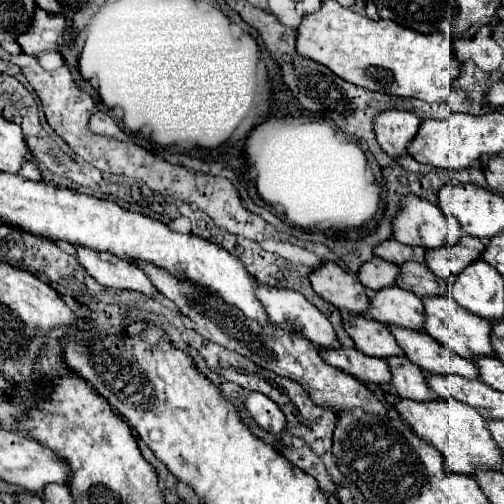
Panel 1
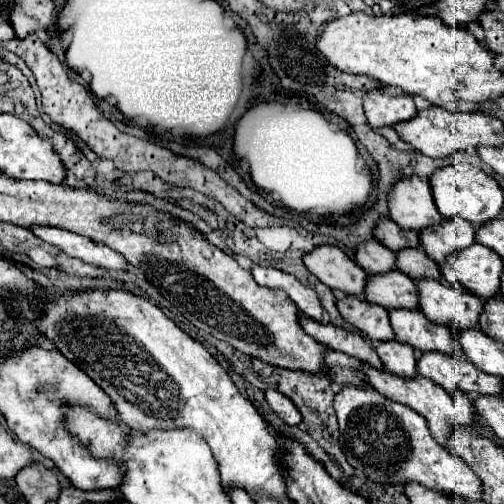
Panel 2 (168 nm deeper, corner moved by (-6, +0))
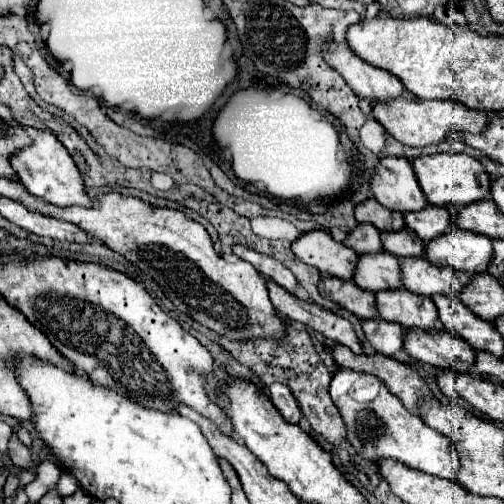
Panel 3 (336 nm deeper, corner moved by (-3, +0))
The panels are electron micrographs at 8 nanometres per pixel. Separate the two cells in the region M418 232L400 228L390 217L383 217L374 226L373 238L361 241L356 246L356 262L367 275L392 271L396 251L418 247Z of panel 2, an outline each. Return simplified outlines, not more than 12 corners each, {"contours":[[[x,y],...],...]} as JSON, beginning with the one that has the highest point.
{"contours":[[[390,217],[374,226],[373,238],[396,253],[418,247],[418,232]],[[376,238],[361,241],[356,262],[367,275],[392,271],[396,253]]]}

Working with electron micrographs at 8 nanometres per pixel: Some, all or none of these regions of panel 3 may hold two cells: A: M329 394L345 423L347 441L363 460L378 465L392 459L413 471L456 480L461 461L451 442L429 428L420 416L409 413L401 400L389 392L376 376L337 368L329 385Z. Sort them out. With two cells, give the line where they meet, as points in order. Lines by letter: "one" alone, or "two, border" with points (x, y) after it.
A: one

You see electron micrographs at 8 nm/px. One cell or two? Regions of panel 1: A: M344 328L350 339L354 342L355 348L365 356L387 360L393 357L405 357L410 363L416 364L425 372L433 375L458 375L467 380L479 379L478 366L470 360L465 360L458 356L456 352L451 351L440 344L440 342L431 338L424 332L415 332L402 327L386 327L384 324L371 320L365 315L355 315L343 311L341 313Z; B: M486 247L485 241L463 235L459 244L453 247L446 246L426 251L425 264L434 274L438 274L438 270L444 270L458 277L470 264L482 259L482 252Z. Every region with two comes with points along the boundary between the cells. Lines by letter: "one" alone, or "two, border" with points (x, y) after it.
A: two, border (389, 327), (389, 332), (405, 356)
B: one

